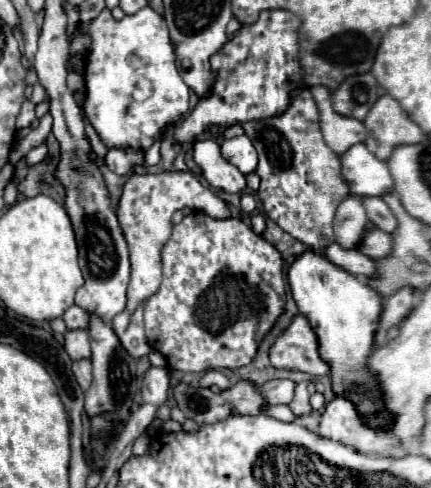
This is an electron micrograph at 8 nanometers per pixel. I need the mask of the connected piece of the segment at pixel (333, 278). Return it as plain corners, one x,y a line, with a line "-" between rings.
310,249
304,251
302,255
298,255
290,263
288,285
290,285
292,297
298,305
298,311
310,321
312,329
318,335
322,359
330,363
334,393
344,395
346,399
354,401
356,407
364,415
368,415
370,425
376,425
378,409
370,403
366,405
364,393
358,395
358,391
352,391
352,383
360,383
360,387
364,387
364,391
368,391
368,395
372,395
372,391
378,391
376,375
366,369
366,361
368,361
368,355
372,353
374,331
378,327
378,317
382,311
380,293
372,291
372,287
368,287
356,275
352,275
352,273
344,271
342,267
334,265
332,261
328,261
326,255
318,255

